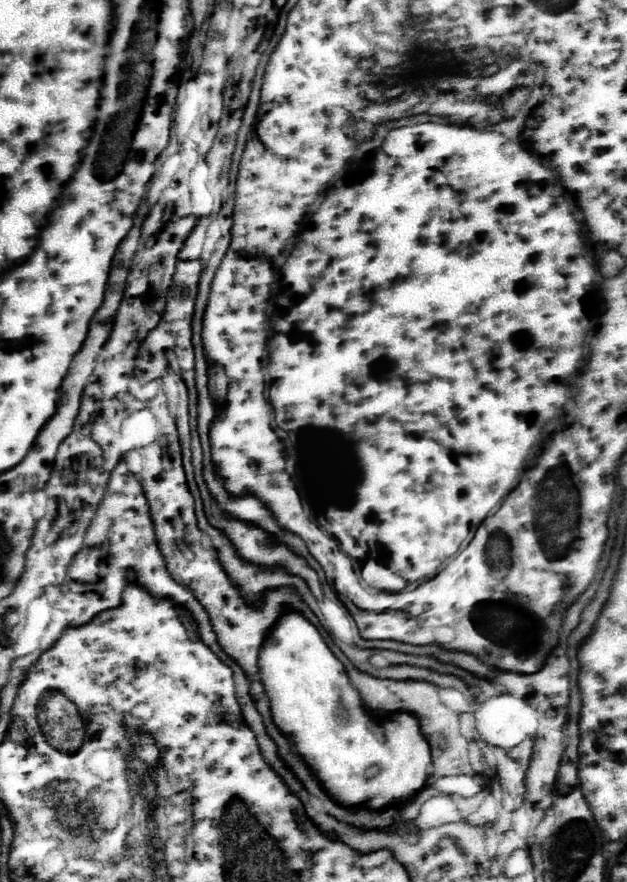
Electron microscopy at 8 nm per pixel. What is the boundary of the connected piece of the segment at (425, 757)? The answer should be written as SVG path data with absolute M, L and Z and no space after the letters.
M286 610L272 630L268 632L260 652L258 652L258 666L260 666L260 682L266 688L266 694L270 698L270 708L274 722L278 728L292 738L296 744L296 750L308 766L314 770L314 774L324 784L326 792L344 806L356 806L366 804L374 810L380 810L388 804L406 802L410 800L418 790L424 788L426 778L430 776L430 744L426 736L420 730L420 720L412 712L392 712L384 722L384 736L378 740L358 740L358 736L374 736L368 730L368 718L372 712L364 706L360 694L352 686L342 662L330 652L324 638L320 636L318 628L300 612Z

